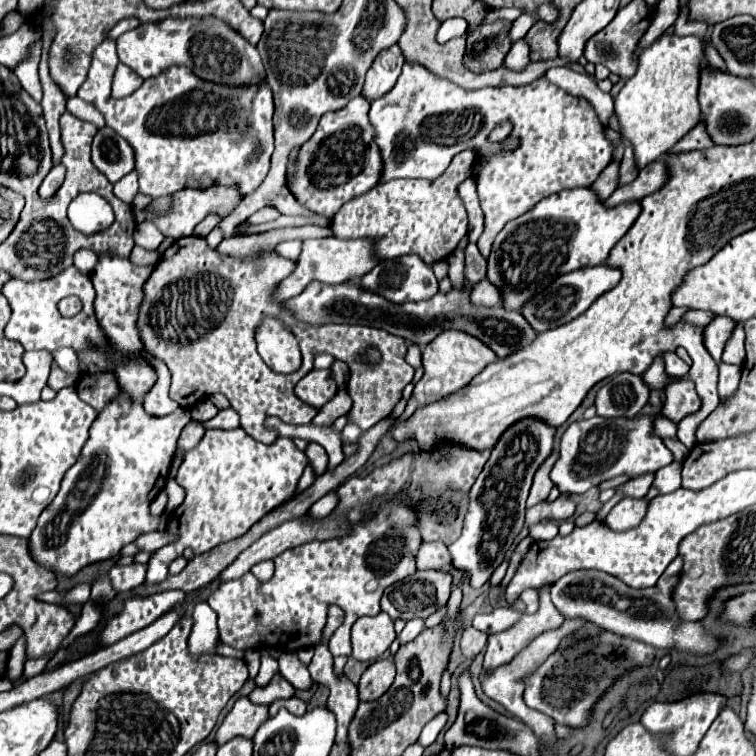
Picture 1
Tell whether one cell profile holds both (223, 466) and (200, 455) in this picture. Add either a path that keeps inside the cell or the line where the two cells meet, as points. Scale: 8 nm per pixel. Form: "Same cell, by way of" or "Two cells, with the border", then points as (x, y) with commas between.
Same cell, by way of (213, 462)

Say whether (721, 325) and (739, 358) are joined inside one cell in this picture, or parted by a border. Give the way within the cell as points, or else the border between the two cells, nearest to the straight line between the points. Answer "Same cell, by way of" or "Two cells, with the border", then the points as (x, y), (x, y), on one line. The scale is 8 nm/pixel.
Two cells, with the border (722, 362), (721, 358), (724, 348), (728, 340), (731, 338), (737, 323)

